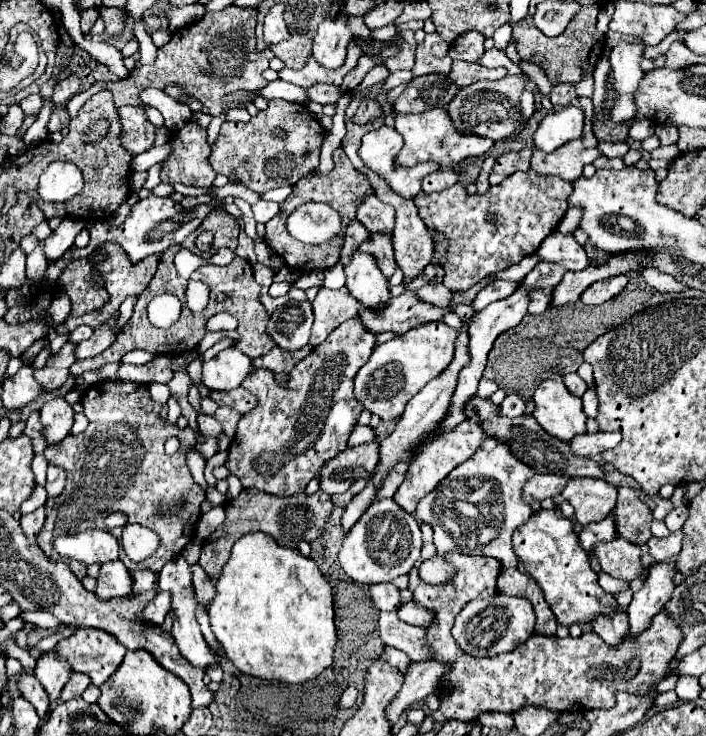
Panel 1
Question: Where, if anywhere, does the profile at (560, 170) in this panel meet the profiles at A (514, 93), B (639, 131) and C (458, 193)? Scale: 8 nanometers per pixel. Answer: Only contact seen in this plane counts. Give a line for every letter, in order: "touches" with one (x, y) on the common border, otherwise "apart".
A: apart
B: apart
C: touches (551, 175)

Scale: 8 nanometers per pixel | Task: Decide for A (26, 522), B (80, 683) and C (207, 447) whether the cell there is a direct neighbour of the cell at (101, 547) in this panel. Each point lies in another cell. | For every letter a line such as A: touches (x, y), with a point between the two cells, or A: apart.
A: apart
B: apart
C: apart

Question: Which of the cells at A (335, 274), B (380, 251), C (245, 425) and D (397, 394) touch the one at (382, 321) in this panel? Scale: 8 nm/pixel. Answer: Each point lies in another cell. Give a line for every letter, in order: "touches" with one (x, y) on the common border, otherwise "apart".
A: apart
B: apart
C: touches (364, 327)
D: touches (419, 325)

